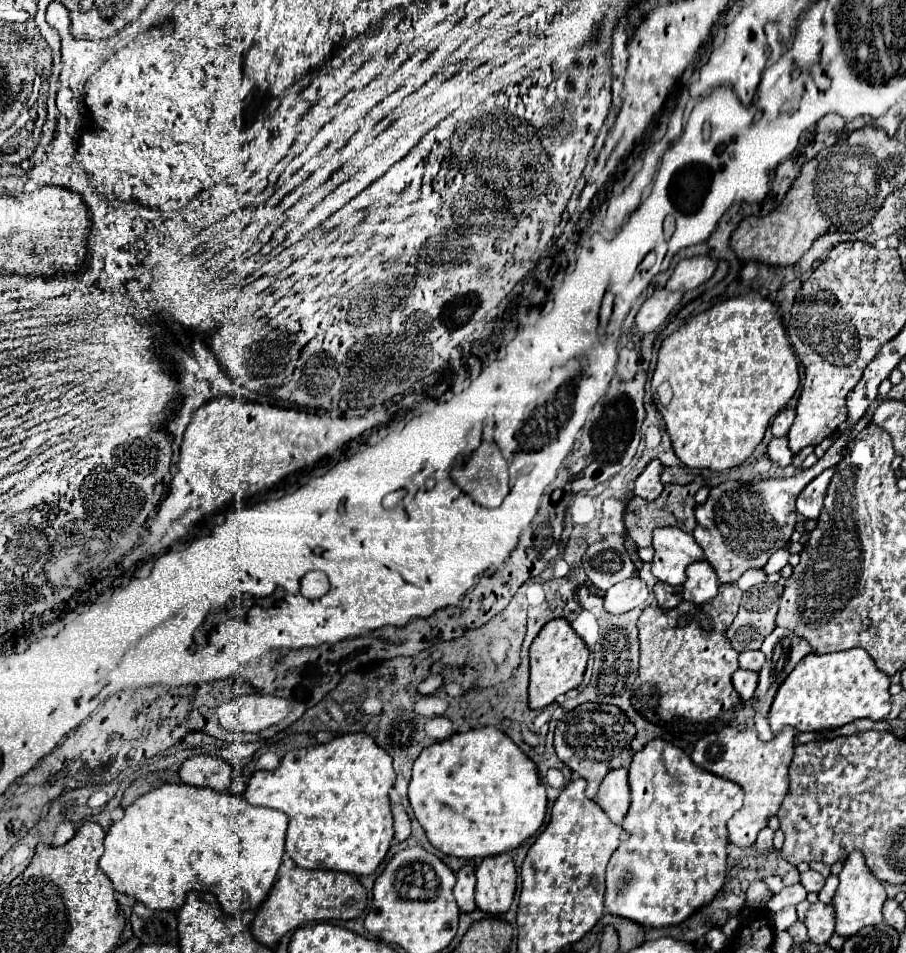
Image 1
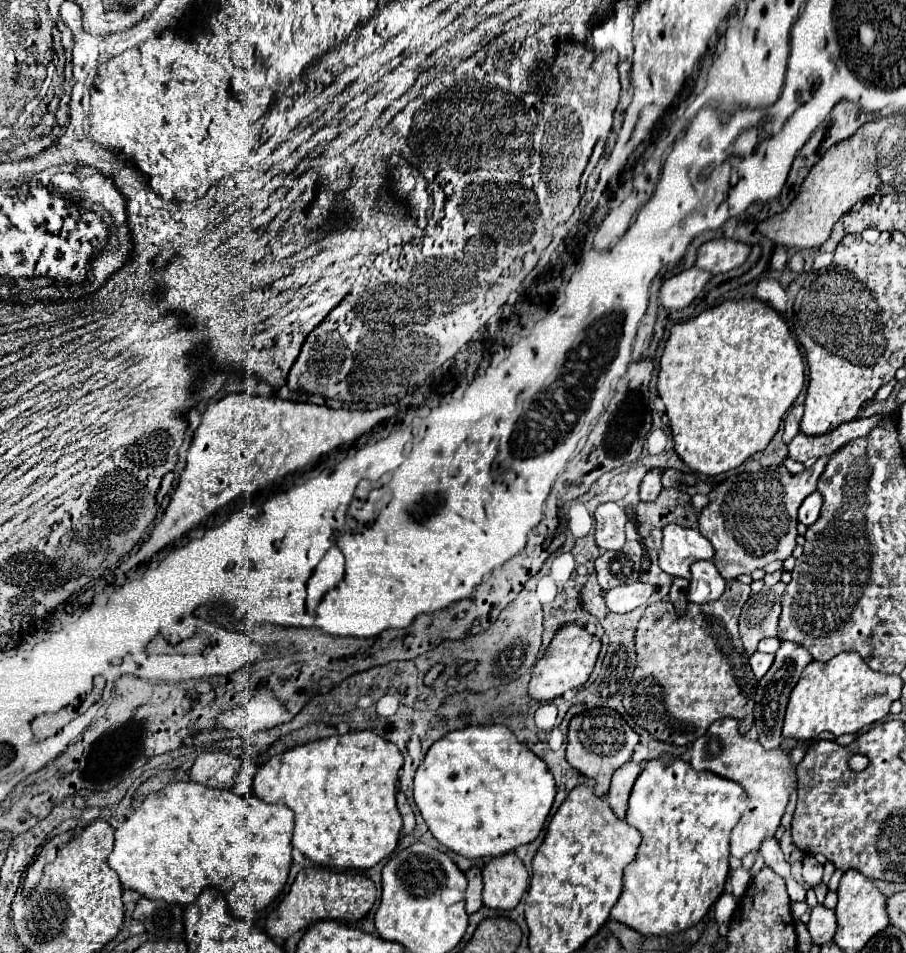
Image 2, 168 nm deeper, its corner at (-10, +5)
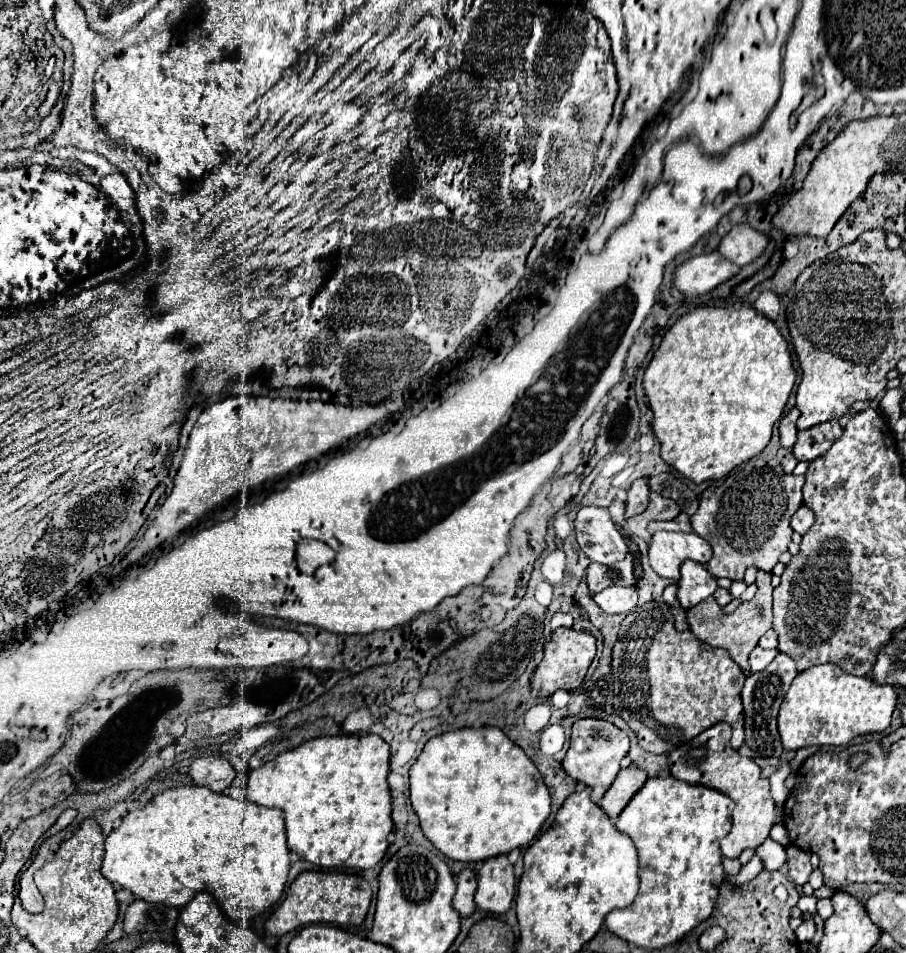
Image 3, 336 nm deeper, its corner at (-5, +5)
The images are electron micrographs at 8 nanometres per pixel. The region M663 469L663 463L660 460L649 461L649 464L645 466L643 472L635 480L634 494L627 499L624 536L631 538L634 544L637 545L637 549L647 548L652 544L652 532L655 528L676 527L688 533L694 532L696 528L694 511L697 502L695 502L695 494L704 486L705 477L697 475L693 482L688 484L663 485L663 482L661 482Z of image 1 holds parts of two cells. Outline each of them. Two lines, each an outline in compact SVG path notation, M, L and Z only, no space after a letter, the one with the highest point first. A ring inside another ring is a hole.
M651 460L645 466L643 472L635 480L635 489L633 493L640 498L652 501L659 498L663 493L664 485L661 482L661 473L664 469L663 463L660 460Z
M697 475L693 482L688 484L671 484L664 485L663 493L659 498L648 501L639 496L632 495L627 499L625 516L624 516L624 531L625 537L631 538L638 548L647 548L652 544L652 532L655 528L660 527L676 527L683 532L692 533L696 528L695 518L695 494L704 486L705 477Z

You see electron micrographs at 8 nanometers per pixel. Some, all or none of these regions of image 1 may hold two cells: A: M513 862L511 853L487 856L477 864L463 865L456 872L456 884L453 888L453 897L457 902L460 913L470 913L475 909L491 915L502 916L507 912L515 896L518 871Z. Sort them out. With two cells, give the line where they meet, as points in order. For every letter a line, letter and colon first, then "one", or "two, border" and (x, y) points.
A: two, border (475, 864), (473, 897), (477, 908)

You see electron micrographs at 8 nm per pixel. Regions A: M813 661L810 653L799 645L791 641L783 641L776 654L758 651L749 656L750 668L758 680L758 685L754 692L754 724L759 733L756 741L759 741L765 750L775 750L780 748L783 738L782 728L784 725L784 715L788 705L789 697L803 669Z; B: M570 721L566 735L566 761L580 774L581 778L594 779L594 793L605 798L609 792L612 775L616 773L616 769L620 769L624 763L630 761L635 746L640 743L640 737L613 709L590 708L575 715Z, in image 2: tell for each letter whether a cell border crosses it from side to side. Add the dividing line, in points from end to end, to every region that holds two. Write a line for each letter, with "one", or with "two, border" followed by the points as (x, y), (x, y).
A: two, border (776, 654), (770, 667), (760, 677), (760, 680)
B: one

